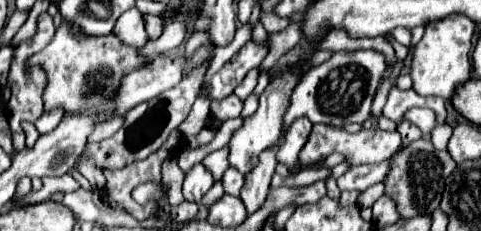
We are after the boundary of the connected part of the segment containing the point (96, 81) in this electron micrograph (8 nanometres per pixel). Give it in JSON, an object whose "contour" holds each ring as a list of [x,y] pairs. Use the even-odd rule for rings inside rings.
{"contour":[[[63,19],[51,43],[43,51],[33,55],[33,59],[43,65],[49,79],[43,93],[45,109],[53,109],[59,105],[67,113],[71,113],[83,107],[103,105],[117,89],[123,75],[143,67],[143,61],[137,57],[137,49],[121,43],[113,33],[105,37],[85,39],[79,39],[79,35],[83,35],[83,31],[79,31],[79,27],[71,27],[71,23]]]}

